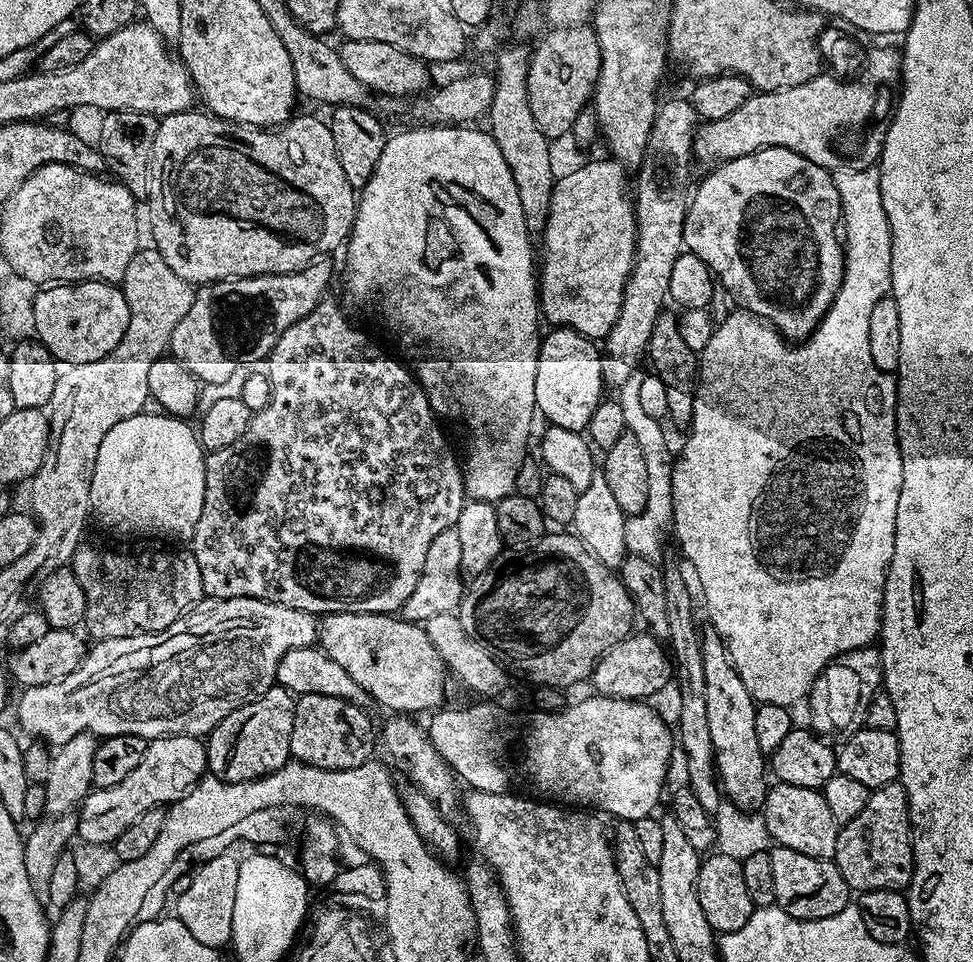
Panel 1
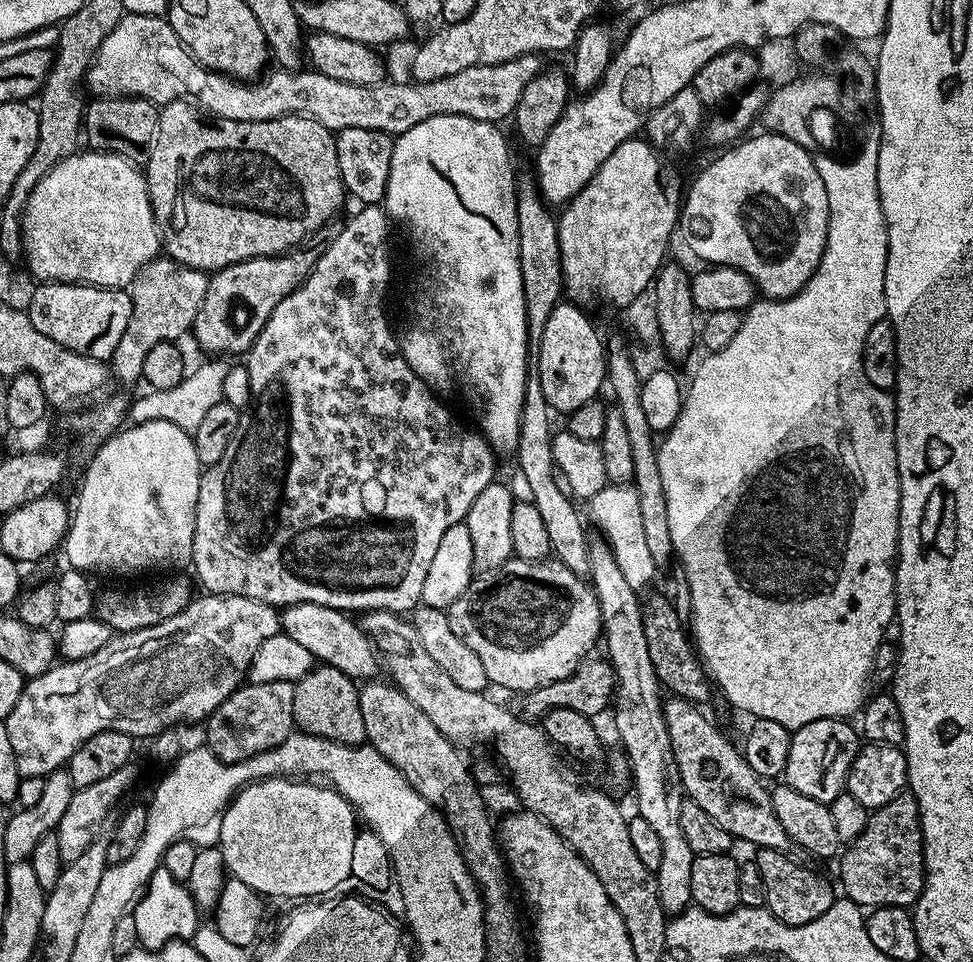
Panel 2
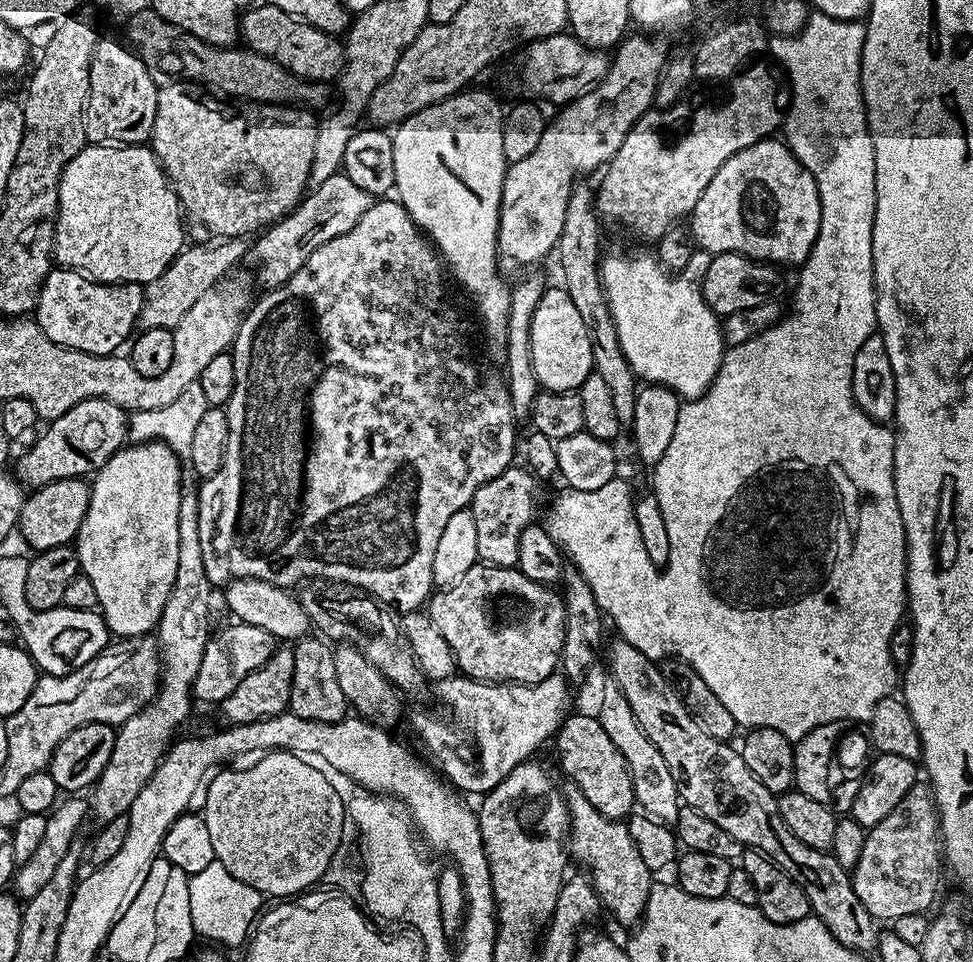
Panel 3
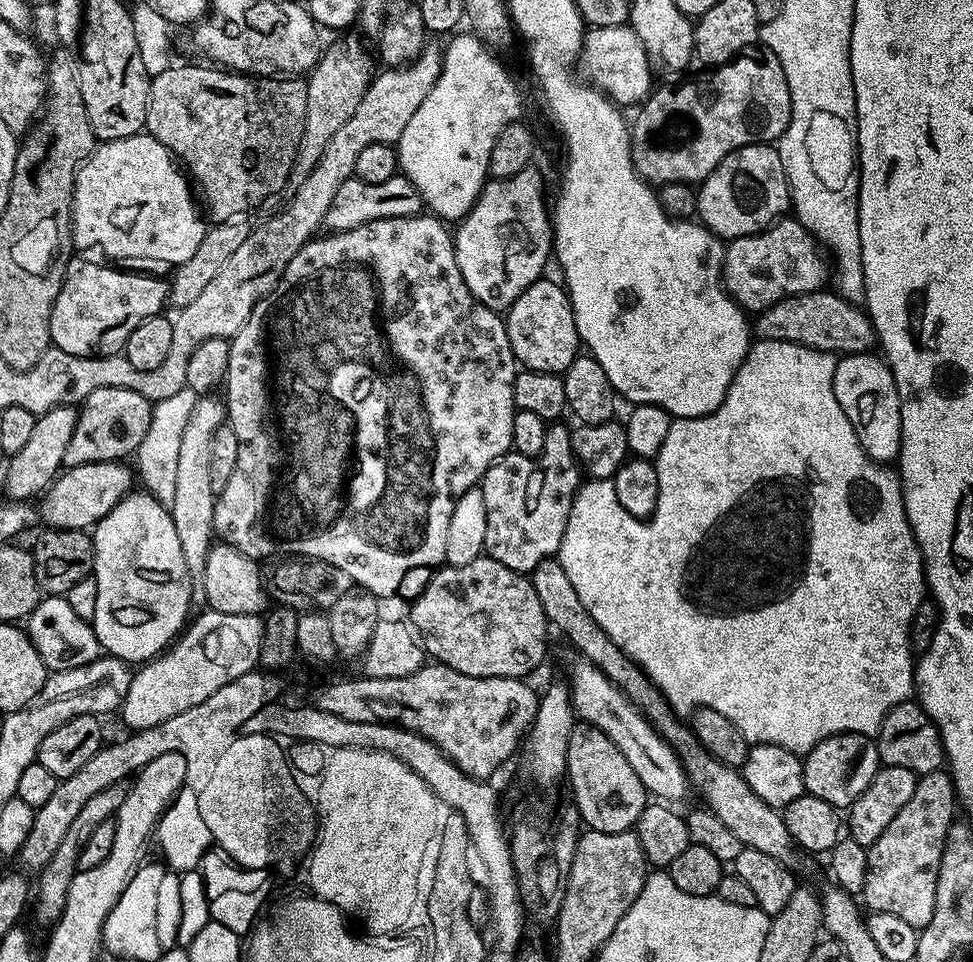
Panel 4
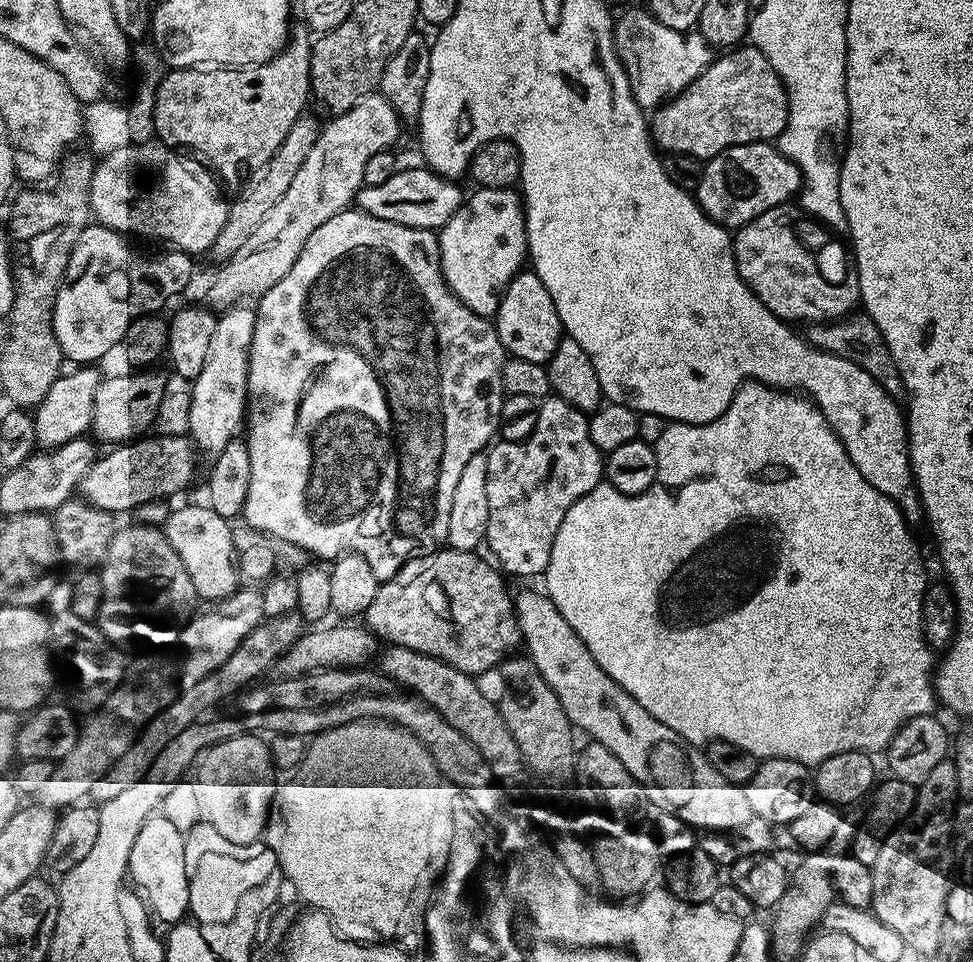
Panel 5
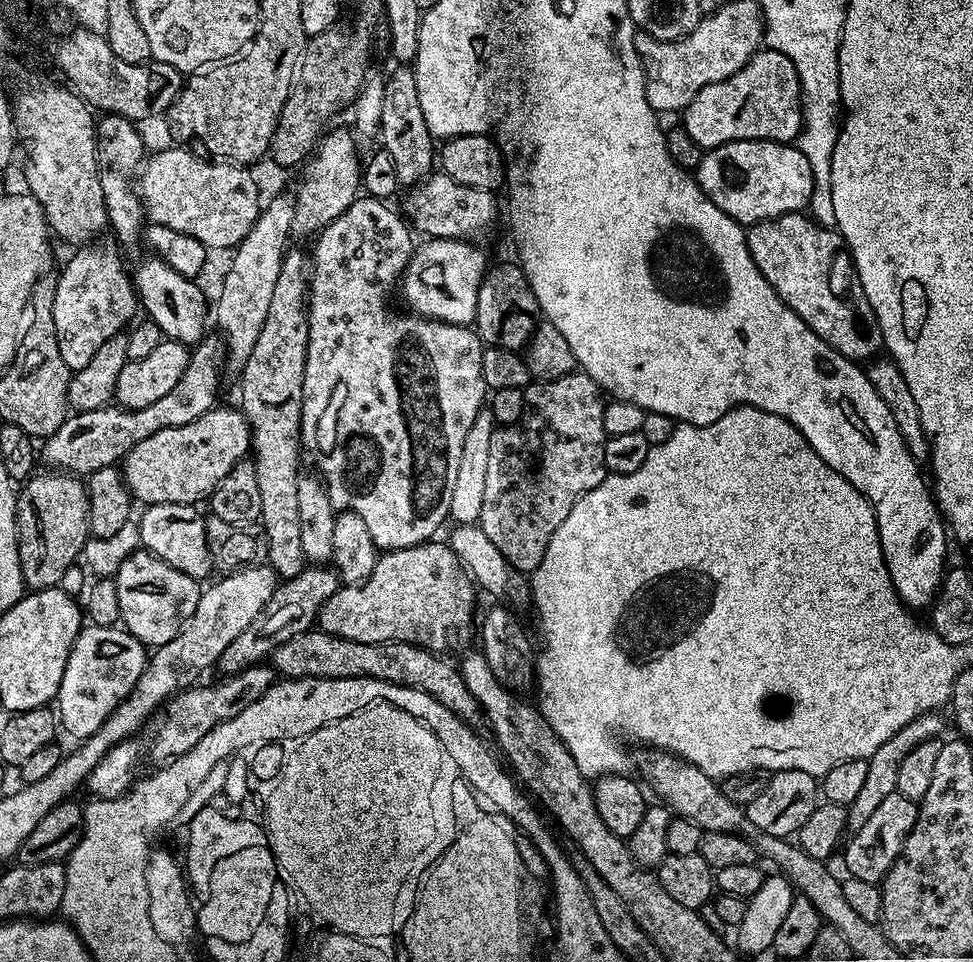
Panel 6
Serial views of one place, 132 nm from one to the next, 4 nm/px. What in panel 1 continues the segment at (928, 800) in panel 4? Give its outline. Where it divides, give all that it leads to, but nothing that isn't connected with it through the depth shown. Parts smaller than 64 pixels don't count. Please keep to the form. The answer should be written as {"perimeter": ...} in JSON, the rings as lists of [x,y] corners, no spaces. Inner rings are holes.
{"perimeter":[[[898,782],[871,789],[866,807],[850,822],[840,825],[834,862],[853,893],[907,889],[914,870],[912,823],[908,817],[908,795]]]}

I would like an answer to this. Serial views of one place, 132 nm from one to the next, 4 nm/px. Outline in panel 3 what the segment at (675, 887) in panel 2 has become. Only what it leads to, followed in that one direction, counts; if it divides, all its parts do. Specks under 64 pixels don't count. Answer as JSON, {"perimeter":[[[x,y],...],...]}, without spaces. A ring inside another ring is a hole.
{"perimeter":[[[608,682],[604,688],[598,719],[602,730],[606,730],[610,742],[614,742],[614,746],[618,746],[622,758],[626,758],[626,766],[630,770],[639,811],[664,824],[675,825],[682,801],[678,786],[674,782],[674,774],[670,774],[670,766],[666,766],[666,758],[662,758],[662,754],[658,754],[658,746],[654,746],[654,742],[650,742],[650,738],[646,738],[642,726],[638,726],[638,718],[634,718],[634,710],[630,710],[630,702],[626,700],[622,690],[615,682]]]}

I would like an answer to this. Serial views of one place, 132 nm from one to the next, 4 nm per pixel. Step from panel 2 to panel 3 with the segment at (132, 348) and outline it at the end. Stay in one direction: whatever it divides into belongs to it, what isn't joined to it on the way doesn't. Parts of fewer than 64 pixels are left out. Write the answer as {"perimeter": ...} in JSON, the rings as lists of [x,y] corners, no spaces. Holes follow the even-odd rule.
{"perimeter":[[[226,236],[215,242],[196,242],[184,247],[172,259],[170,266],[166,266],[166,270],[162,270],[162,274],[158,274],[158,278],[154,278],[154,282],[150,282],[144,288],[139,327],[141,329],[176,328],[178,322],[182,322],[183,316],[190,311],[190,306],[194,306],[194,302],[198,302],[198,298],[206,294],[206,290],[210,290],[225,279],[231,273],[228,271],[243,256],[245,259],[249,252],[249,241],[242,236]]]}

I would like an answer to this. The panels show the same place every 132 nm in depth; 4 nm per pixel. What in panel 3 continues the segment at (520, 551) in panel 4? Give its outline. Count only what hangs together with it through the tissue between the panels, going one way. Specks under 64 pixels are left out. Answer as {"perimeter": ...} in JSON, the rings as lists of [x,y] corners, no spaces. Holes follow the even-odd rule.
{"perimeter":[[[509,466],[498,478],[490,478],[474,494],[470,510],[474,514],[478,554],[493,568],[515,568],[518,562],[518,538],[522,530],[537,519],[536,486],[538,480],[527,467]]]}

